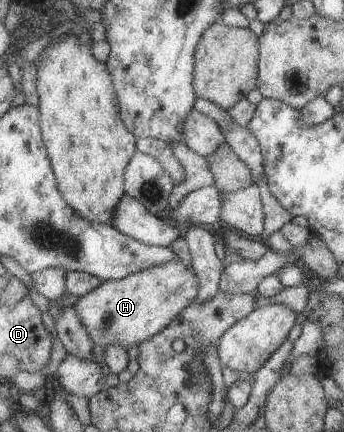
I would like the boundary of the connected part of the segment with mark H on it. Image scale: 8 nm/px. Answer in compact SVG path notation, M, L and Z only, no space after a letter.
M176 258L168 263L138 271L120 280L101 281L72 307L93 344L106 348L120 345L127 349L151 339L164 330L184 308L194 304L196 275Z

